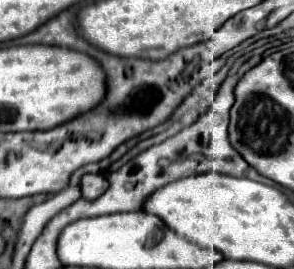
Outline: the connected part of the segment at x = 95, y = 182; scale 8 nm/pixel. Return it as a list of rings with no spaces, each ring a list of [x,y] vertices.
[[[83,175],[81,177],[81,197],[87,201],[97,199],[101,193],[107,191],[107,179],[103,175]]]

